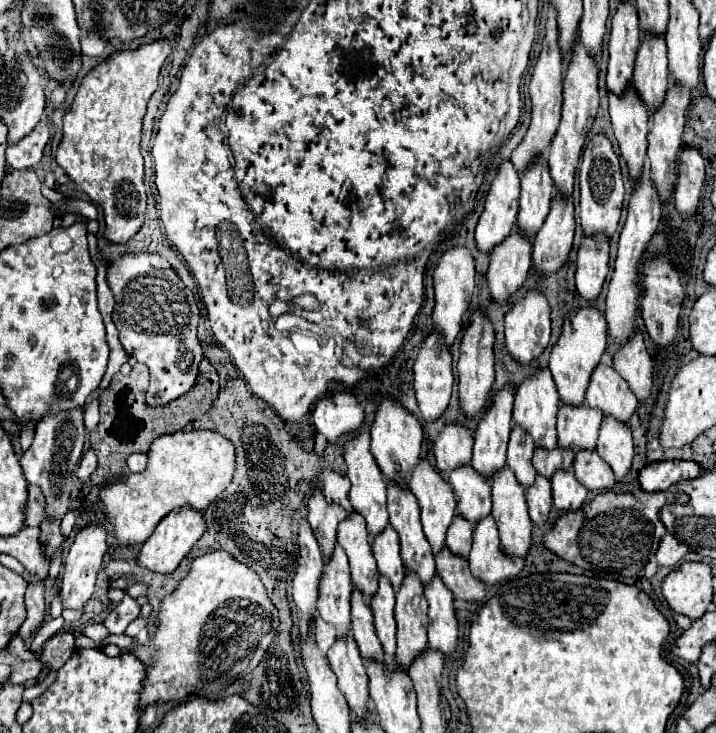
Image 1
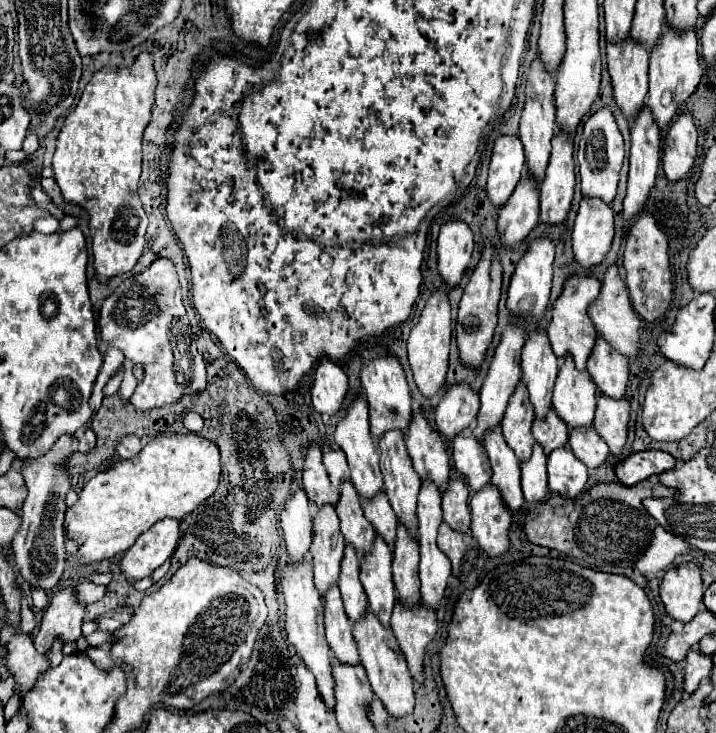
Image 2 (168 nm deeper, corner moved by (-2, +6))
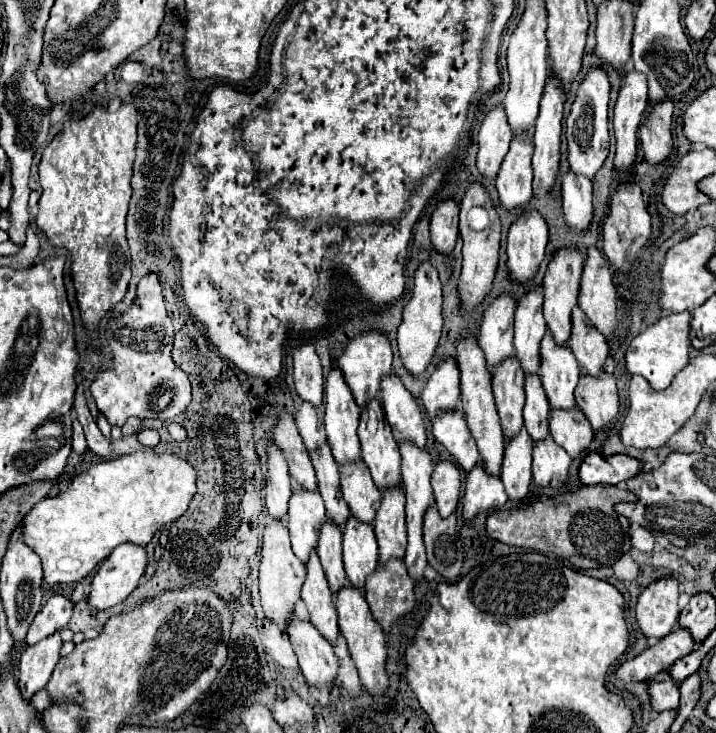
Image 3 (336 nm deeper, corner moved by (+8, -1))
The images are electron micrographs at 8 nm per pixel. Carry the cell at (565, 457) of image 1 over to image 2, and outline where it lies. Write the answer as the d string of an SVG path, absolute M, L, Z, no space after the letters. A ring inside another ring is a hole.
M551 409L551 413L547 413L547 417L543 417L543 421L539 421L535 417L533 437L537 443L541 443L545 453L551 453L553 449L567 445L569 429L567 429L567 425L563 425L563 421L559 421L559 415Z

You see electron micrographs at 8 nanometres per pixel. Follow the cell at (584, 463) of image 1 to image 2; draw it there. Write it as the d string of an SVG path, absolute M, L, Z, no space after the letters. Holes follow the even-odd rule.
M593 427L571 429L569 447L589 469L597 469L609 455L607 443L599 437L599 433L595 433Z

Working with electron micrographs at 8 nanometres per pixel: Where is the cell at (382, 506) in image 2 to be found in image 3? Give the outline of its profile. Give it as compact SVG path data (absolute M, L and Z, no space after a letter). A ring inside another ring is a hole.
M359 462L339 466L339 474L341 474L341 492L351 514L357 520L373 524L377 506L381 504L381 492L373 484L365 464Z

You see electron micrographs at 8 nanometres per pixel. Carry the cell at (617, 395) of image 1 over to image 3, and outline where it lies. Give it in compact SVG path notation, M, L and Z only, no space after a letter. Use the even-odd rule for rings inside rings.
M573 308L573 336L569 340L569 348L575 354L583 374L597 378L605 370L609 346L605 342L605 336L593 328L581 308Z

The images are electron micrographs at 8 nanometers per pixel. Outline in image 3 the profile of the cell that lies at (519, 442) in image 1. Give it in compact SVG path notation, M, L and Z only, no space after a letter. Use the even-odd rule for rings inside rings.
M513 356L501 368L497 368L497 376L493 376L493 396L505 440L515 438L523 428L523 380L525 374L521 368L517 368L517 360L513 360Z

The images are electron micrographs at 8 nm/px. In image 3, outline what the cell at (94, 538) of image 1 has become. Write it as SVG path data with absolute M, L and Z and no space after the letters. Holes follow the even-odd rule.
M55 632L43 638L41 642L25 648L19 662L19 680L21 688L25 688L25 696L31 698L35 692L47 686L51 672L61 658L61 646L61 634Z

